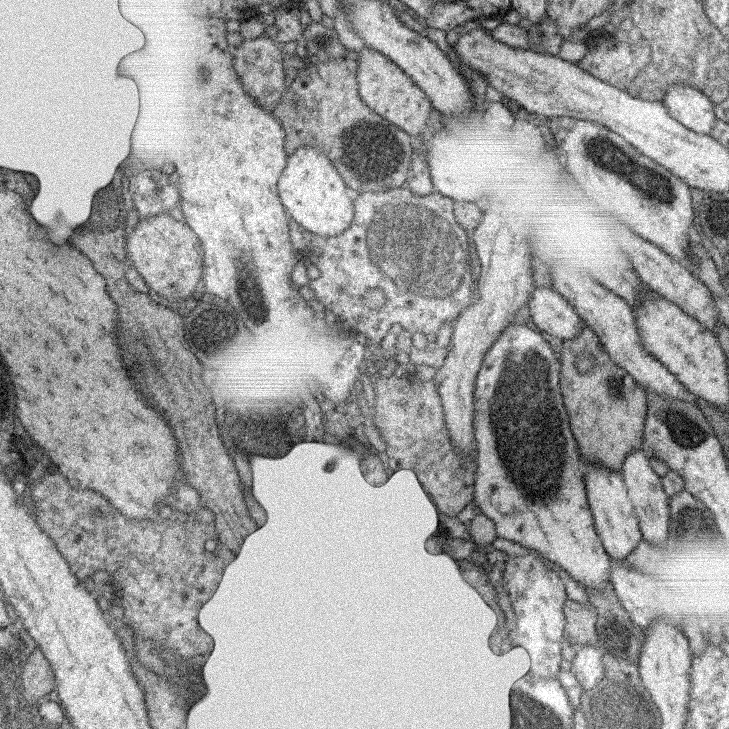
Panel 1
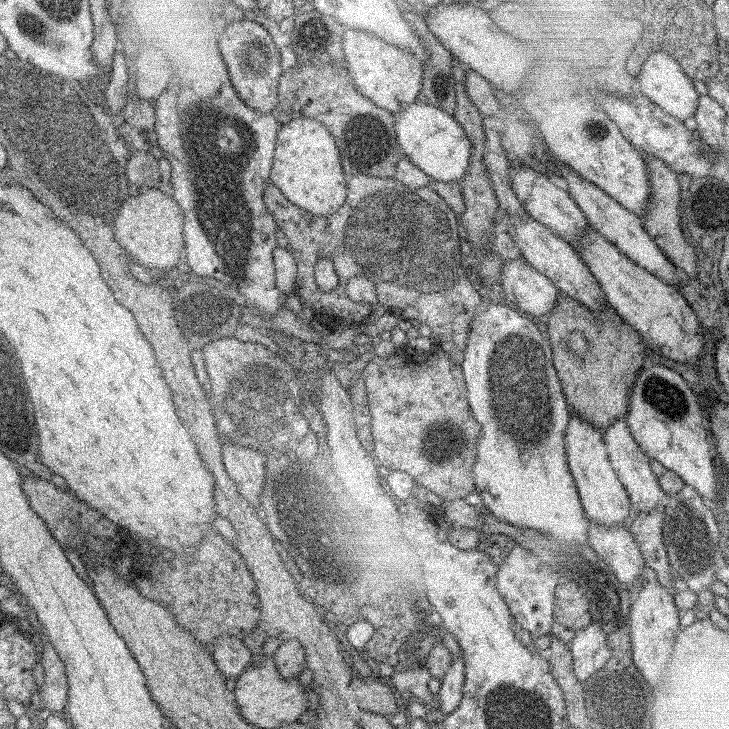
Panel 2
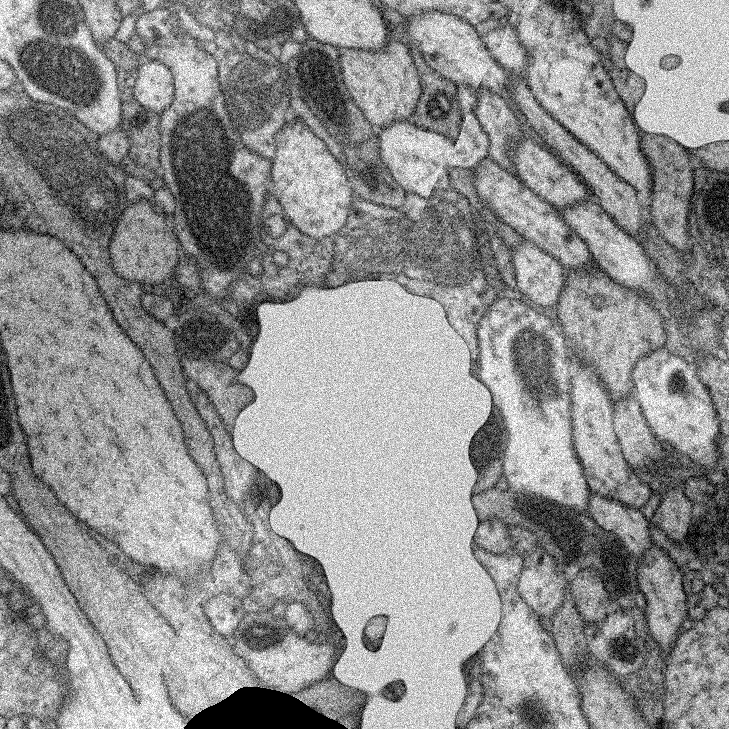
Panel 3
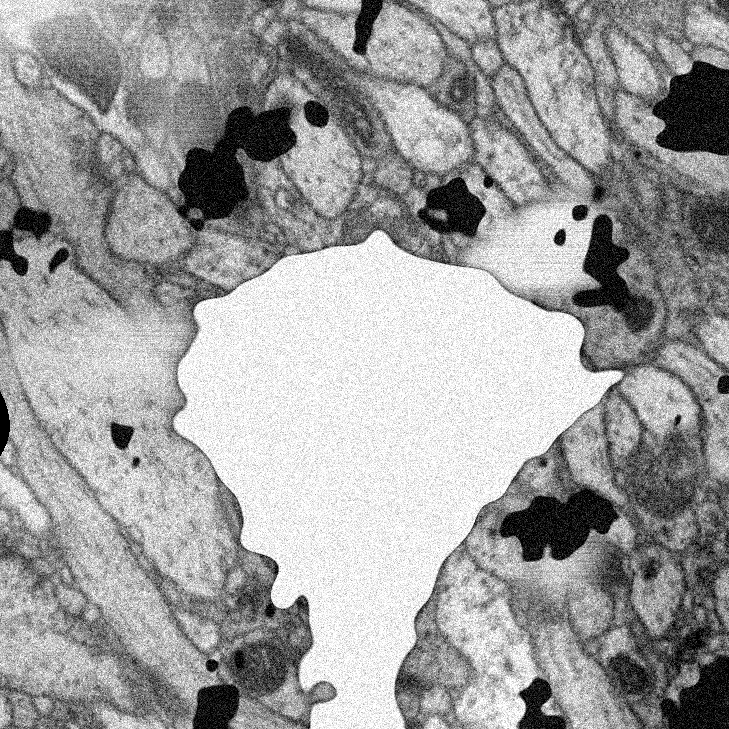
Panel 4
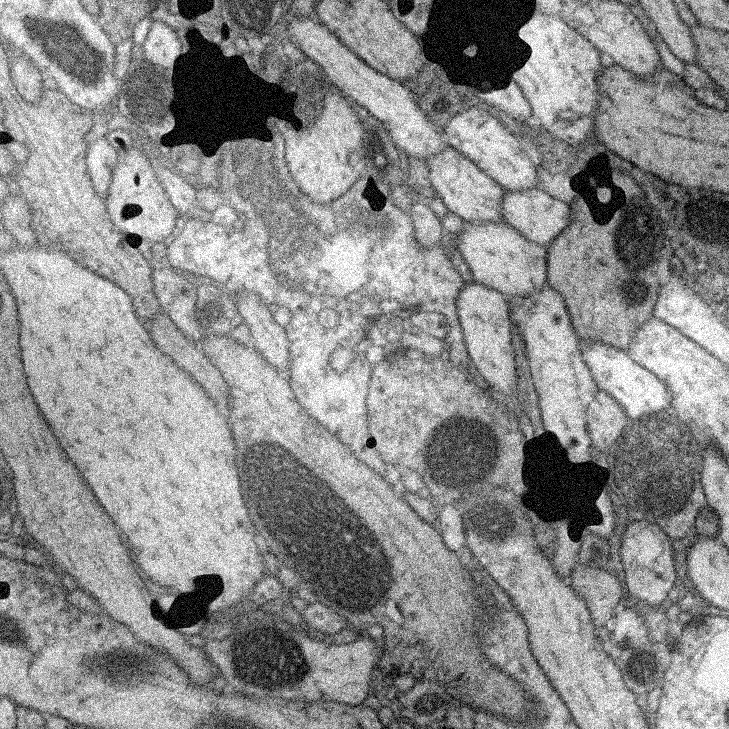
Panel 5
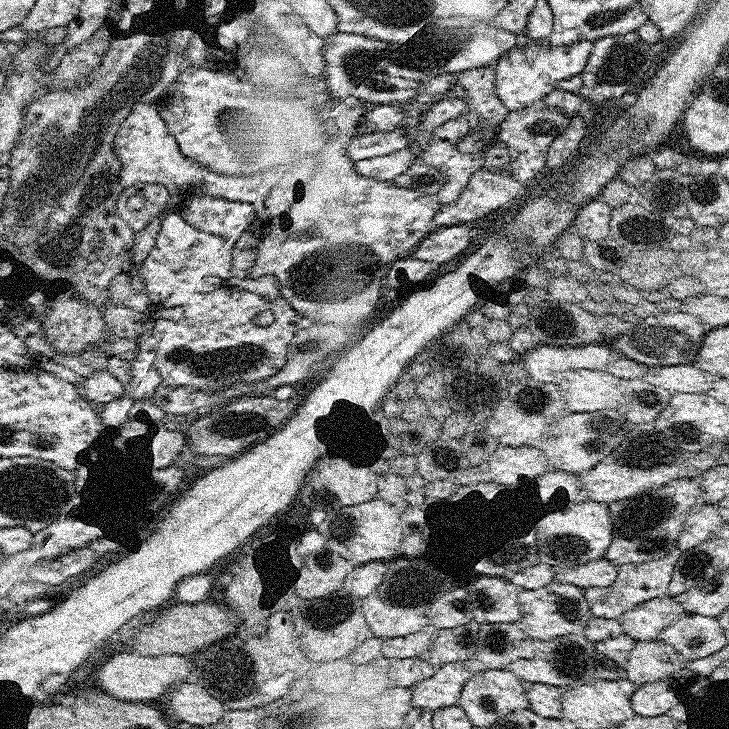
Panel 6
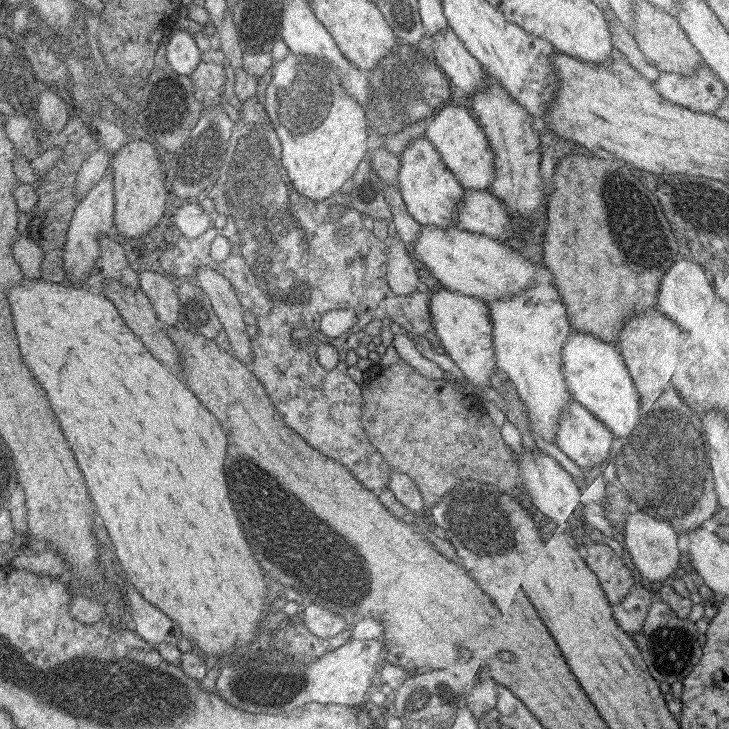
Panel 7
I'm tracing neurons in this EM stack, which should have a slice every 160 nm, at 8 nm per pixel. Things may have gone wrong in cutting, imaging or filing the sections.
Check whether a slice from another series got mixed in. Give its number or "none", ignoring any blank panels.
6

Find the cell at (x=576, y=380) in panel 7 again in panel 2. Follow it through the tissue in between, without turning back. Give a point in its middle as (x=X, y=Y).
(x=666, y=421)

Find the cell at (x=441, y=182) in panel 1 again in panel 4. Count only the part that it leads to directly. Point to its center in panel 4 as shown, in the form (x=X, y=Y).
(x=437, y=141)

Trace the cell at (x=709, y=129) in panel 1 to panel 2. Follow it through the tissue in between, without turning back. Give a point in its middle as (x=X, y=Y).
(x=664, y=83)

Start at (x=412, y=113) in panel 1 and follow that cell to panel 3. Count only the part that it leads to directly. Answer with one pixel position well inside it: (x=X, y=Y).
(x=385, y=85)

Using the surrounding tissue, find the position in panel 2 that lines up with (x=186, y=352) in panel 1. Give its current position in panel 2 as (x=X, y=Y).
(x=177, y=339)

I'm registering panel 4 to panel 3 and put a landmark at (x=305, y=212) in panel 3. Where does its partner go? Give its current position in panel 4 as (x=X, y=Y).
(x=320, y=199)

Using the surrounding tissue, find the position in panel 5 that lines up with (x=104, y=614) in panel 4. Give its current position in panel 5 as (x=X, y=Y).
(x=109, y=623)

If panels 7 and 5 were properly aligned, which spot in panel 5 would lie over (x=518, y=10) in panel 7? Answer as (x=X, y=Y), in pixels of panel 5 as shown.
(x=541, y=7)

